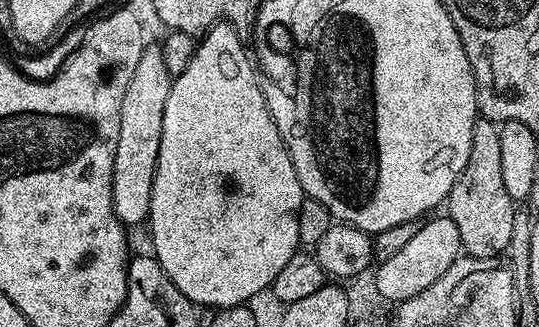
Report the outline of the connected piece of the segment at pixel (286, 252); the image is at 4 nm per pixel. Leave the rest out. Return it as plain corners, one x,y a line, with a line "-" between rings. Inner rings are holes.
233,24
213,25
203,37
199,38
186,71
182,71
182,75
173,80
170,95
166,99
166,111
162,115
162,139
158,147
154,187
150,195
150,211
146,222
146,229
152,232
151,252
162,267
162,271
166,271
166,275
174,283
174,287
178,287
178,291
182,291
182,295
189,297
197,306
212,305
213,310
248,303
256,292
271,286
278,271
282,271
282,267
286,267
289,259
301,248
298,239
298,207
306,196
303,187
298,183
298,175
294,171
294,163
290,159
288,148
284,146
284,140
274,123
272,112
268,110
266,93
260,90
260,85
256,82
257,70
254,68
253,58
249,50
248,53
244,50
239,35
241,34

